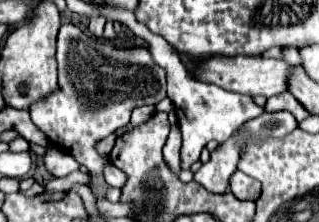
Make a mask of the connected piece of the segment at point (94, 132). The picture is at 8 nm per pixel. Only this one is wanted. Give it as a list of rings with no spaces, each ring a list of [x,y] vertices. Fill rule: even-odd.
[[[65,23],[59,29],[57,65],[59,89],[31,107],[31,119],[55,147],[73,155],[83,167],[89,169],[93,175],[91,189],[105,197],[109,189],[103,177],[107,159],[95,151],[95,143],[127,125],[135,107],[157,105],[167,97],[165,69],[153,63],[153,57],[137,55],[137,47],[125,49],[113,43],[103,43],[85,35],[73,23]]]

